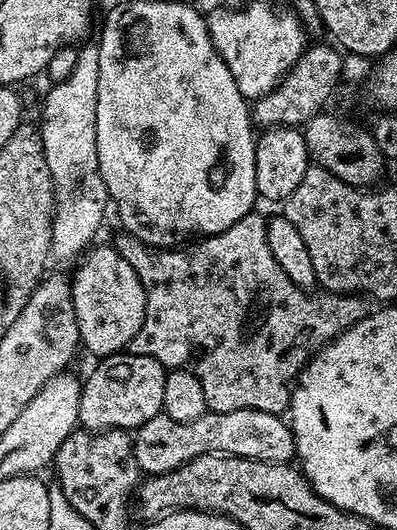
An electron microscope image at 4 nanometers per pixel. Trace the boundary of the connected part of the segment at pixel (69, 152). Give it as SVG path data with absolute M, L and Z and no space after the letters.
M95 42L87 43L79 48L80 56L70 72L70 77L66 77L66 81L49 86L44 108L40 111L40 119L38 118L42 149L46 165L50 165L54 192L50 263L56 269L64 269L60 267L66 266L67 263L75 264L89 250L93 242L91 239L104 223L104 214L107 213L108 207L110 211L108 190L98 169L96 148L98 46Z

